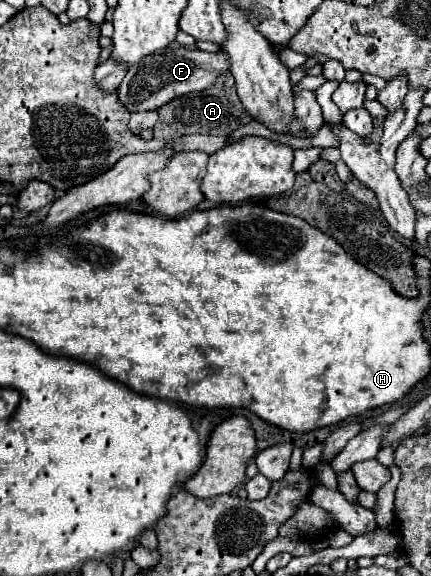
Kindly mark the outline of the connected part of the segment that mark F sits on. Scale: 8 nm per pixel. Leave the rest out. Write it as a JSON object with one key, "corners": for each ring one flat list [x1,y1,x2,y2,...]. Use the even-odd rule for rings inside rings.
{"corners":[[168,46,154,54,144,56,138,64,134,64,118,86,120,102,130,110,156,110,158,106,196,90,210,88,222,74,230,72,230,58,224,50,220,52,202,52,184,46]]}

